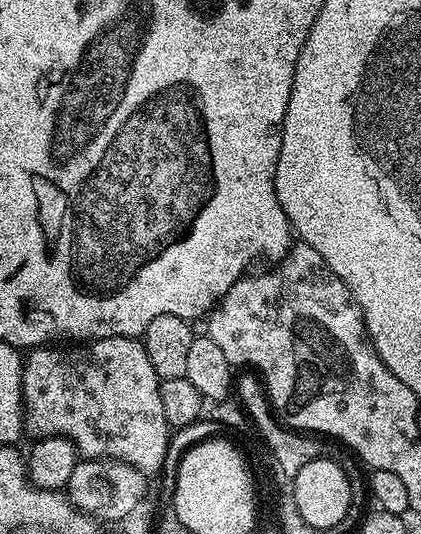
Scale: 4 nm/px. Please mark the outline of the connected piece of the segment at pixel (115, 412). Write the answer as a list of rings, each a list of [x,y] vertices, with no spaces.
[[[106,337],[90,343],[71,343],[66,347],[36,347],[26,354],[23,362],[23,411],[26,428],[32,429],[36,433],[34,436],[39,439],[66,437],[67,440],[75,444],[76,454],[80,458],[124,461],[140,474],[158,474],[163,468],[163,460],[169,440],[169,426],[165,419],[165,410],[161,408],[160,380],[157,371],[153,371],[153,363],[149,363],[149,355],[145,351],[142,340],[133,337]]]

